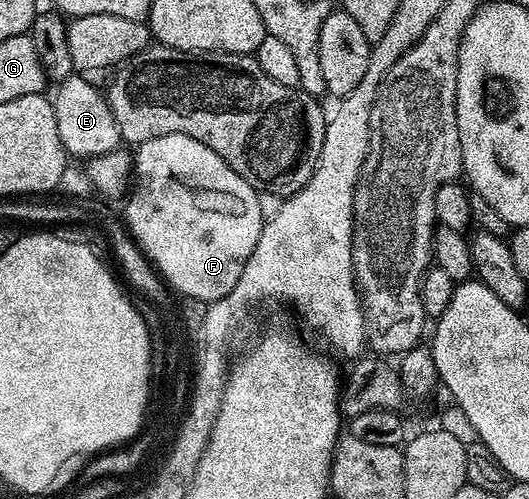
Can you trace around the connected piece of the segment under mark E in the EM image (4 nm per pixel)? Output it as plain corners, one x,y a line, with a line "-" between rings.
72,74
65,81
58,83
54,89
57,132
68,155
75,157
76,154
77,157
83,158
82,160
90,160
110,150
120,149
121,139
117,122
102,89
88,84
77,74

